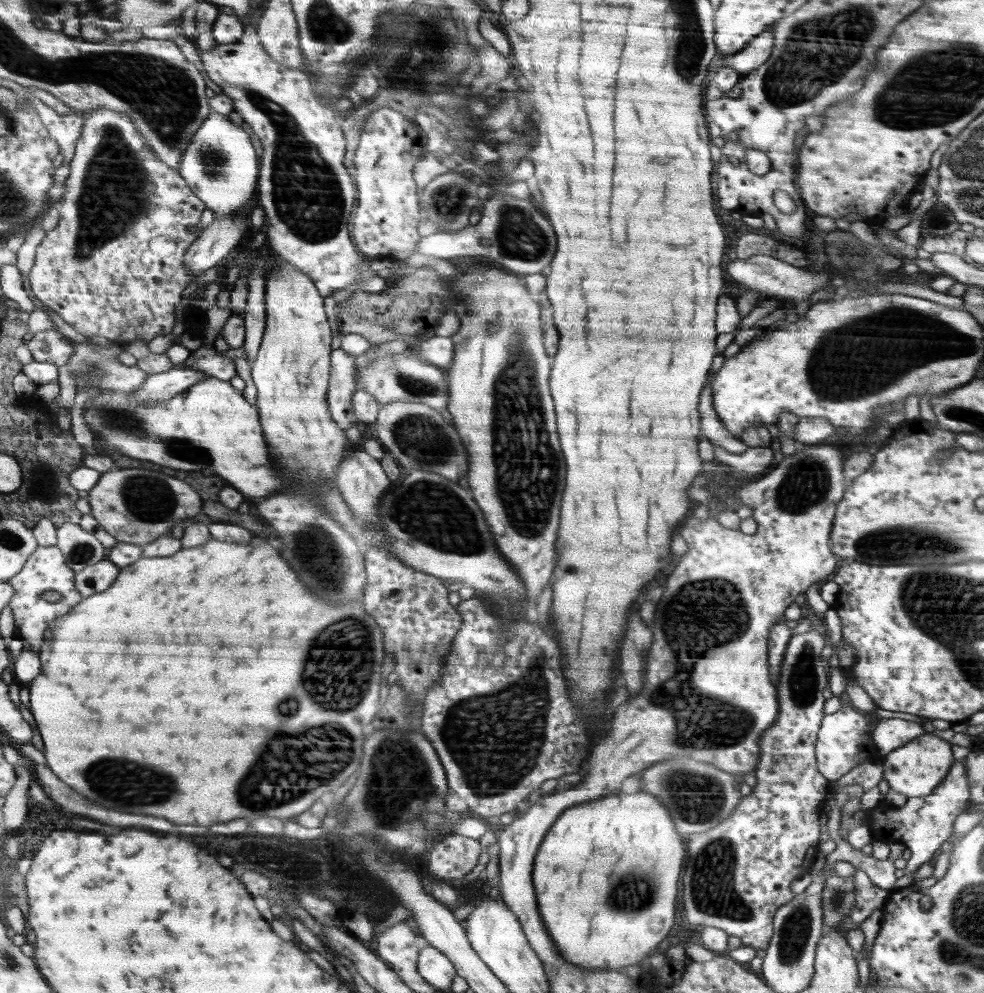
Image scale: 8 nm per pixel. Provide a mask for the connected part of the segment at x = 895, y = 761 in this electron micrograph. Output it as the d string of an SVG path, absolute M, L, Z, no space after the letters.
M924 736L924 740L914 740L906 743L904 747L898 748L885 756L883 764L883 779L888 782L889 790L894 790L898 794L904 794L907 798L910 796L932 795L936 788L945 779L944 776L950 774L952 766L952 752L948 742L940 740L938 736Z

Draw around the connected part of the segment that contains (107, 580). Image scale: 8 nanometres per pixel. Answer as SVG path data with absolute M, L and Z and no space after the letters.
M110 558L77 573L77 586L84 598L106 592L120 576L120 567Z

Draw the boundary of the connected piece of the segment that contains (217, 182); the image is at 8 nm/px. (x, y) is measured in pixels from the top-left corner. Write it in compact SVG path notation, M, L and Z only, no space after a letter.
M214 111L204 121L199 133L182 156L179 170L195 194L208 204L215 218L237 216L242 208L252 204L250 198L256 190L258 178L254 144L248 134L240 126L236 126L236 123L232 123L224 113Z

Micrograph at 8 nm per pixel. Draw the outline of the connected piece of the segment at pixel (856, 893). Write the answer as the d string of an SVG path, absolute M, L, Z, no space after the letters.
M856 868L851 878L854 882L853 896L855 899L854 905L850 908L850 914L848 914L848 921L851 925L858 925L864 922L876 908L882 908L890 891L876 886L861 869Z

